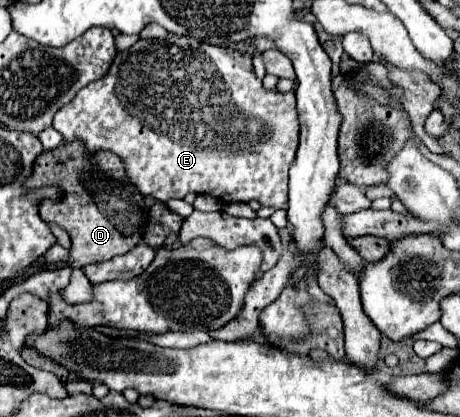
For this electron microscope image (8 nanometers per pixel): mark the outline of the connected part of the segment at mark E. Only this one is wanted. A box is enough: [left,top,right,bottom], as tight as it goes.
[53,35,299,207]

